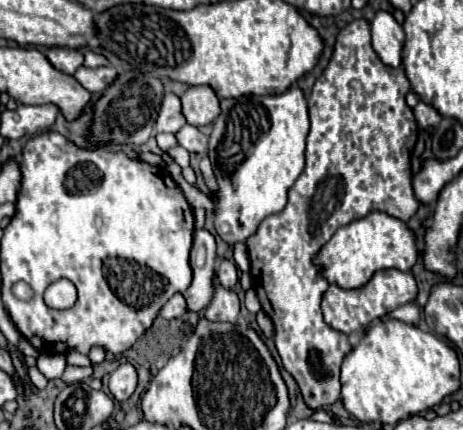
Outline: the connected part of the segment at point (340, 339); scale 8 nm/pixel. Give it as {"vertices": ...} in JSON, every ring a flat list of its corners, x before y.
{"vertices":[[365,19,349,23,337,35,331,63,315,81,307,101,311,129,307,135,305,169,289,191,289,203,281,213,263,219,257,233,247,239,253,289,257,291,263,311,275,325,277,353,283,367,299,383,301,395,311,409,325,409,341,397,339,367,343,357,351,351,347,335,331,329,323,321,319,305,329,283,323,277,323,267,315,265,315,255,333,237,337,227,361,219,371,211,385,211,401,221,407,221,419,207,411,185,411,153,417,143,417,123,411,107,405,103,409,89,411,85,405,71,383,65,375,55,371,47,369,23]]}

